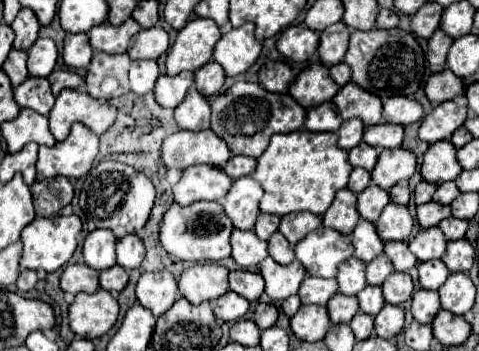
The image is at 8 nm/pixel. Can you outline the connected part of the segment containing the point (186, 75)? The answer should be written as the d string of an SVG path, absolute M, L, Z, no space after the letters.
M184 71L184 73L178 73L174 77L170 75L160 75L158 81L156 81L156 87L154 87L154 95L156 95L156 101L162 105L162 107L168 107L168 109L174 109L178 107L188 89L194 85L194 73L190 71Z

